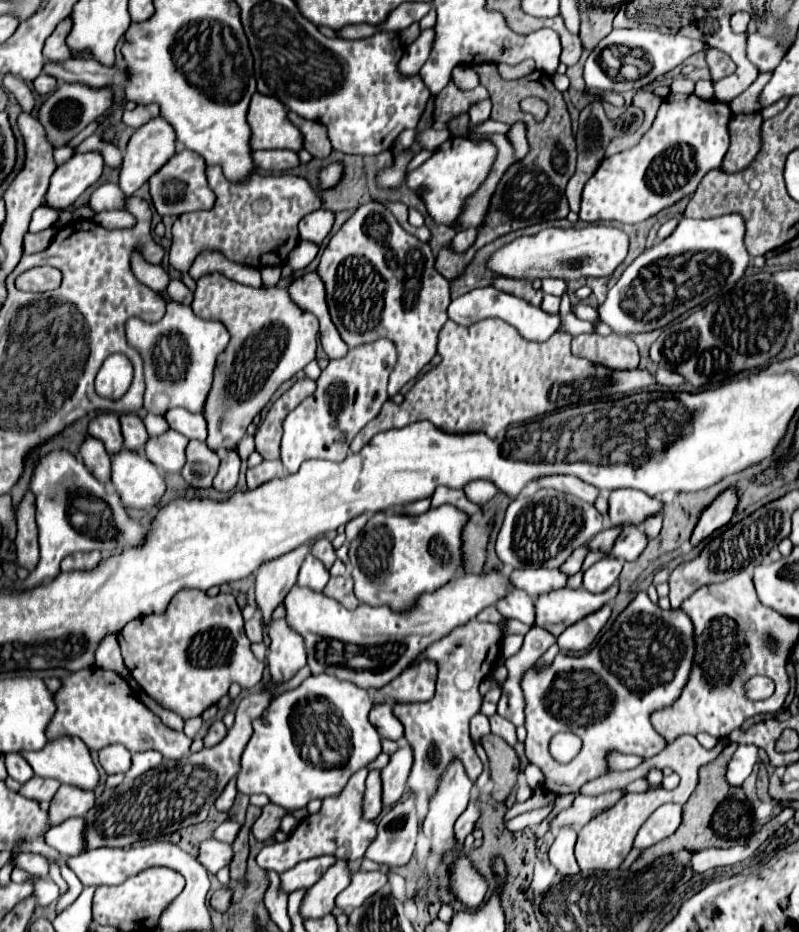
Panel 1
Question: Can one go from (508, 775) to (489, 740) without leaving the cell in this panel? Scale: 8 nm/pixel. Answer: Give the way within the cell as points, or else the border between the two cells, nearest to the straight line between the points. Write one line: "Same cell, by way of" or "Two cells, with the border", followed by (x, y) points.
Same cell, by way of (500, 746)

